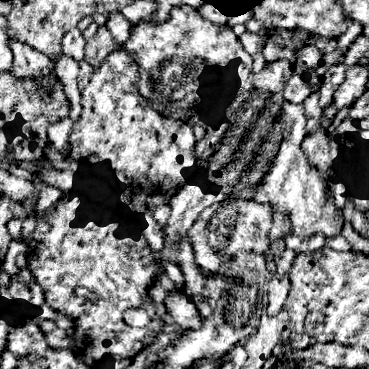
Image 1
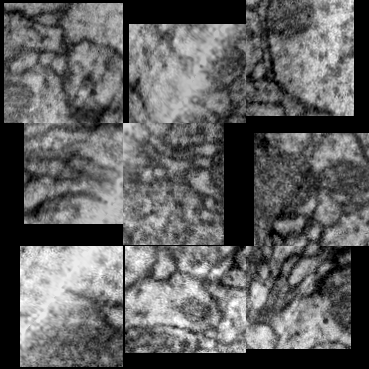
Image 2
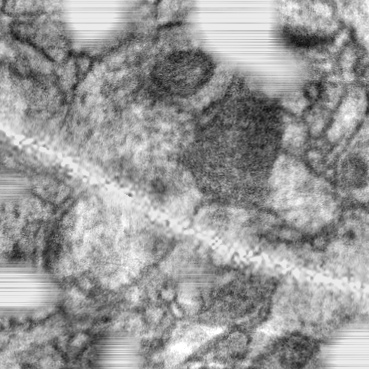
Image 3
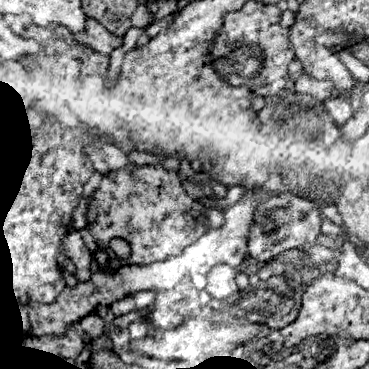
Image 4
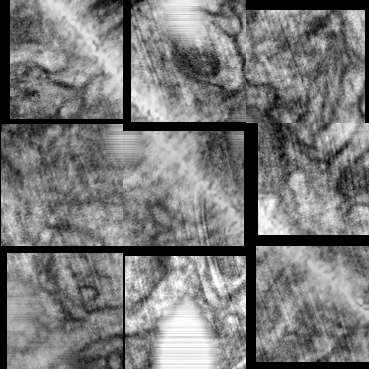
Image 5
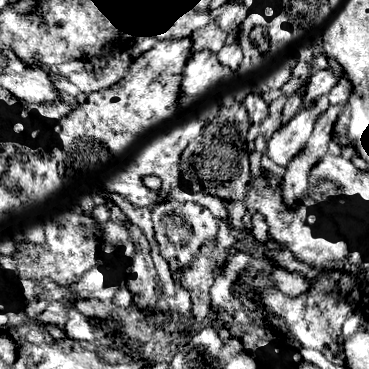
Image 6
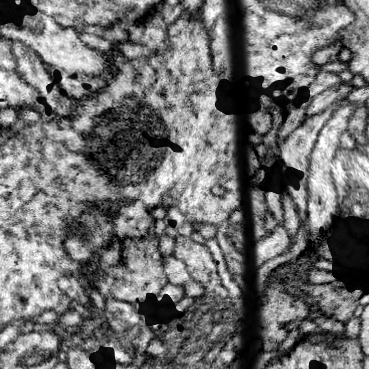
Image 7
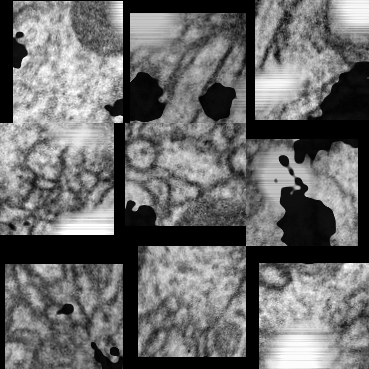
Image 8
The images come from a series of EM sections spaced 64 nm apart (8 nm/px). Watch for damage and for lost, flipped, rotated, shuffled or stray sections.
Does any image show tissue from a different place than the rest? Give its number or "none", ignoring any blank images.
2

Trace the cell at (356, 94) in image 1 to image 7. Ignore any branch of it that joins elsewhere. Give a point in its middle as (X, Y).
(294, 153)

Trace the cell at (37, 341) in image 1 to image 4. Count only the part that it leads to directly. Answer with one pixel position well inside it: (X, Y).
(94, 326)

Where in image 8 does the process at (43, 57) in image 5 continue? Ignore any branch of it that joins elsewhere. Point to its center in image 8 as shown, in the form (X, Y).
(186, 159)

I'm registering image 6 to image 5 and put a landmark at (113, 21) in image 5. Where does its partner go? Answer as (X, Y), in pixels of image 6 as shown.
(100, 80)

